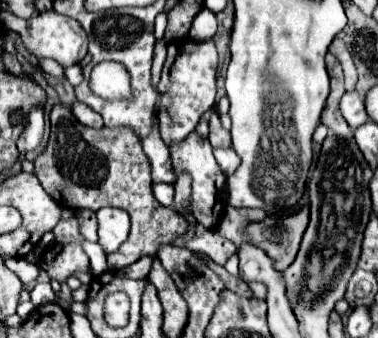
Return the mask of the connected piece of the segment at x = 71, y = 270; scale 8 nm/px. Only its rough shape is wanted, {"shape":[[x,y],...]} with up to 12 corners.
{"shape":[[78,218],[60,220],[42,256],[52,280],[90,272]]}

